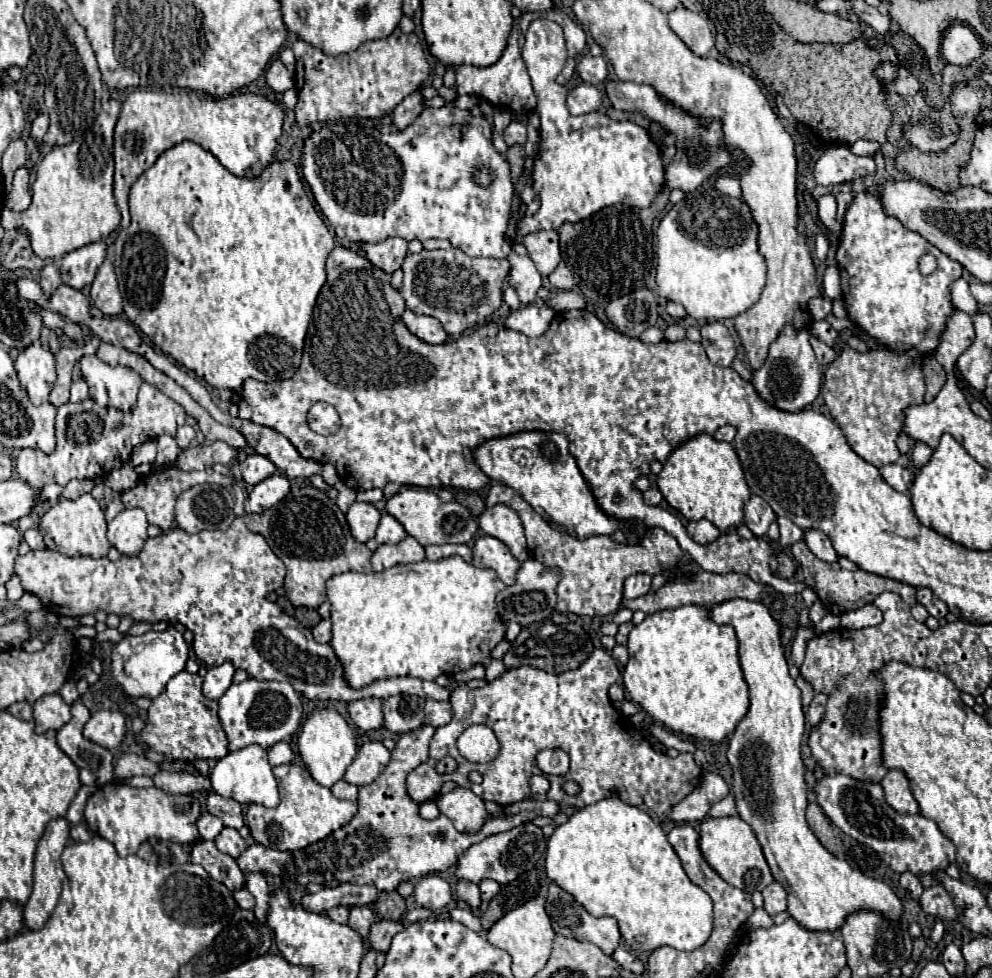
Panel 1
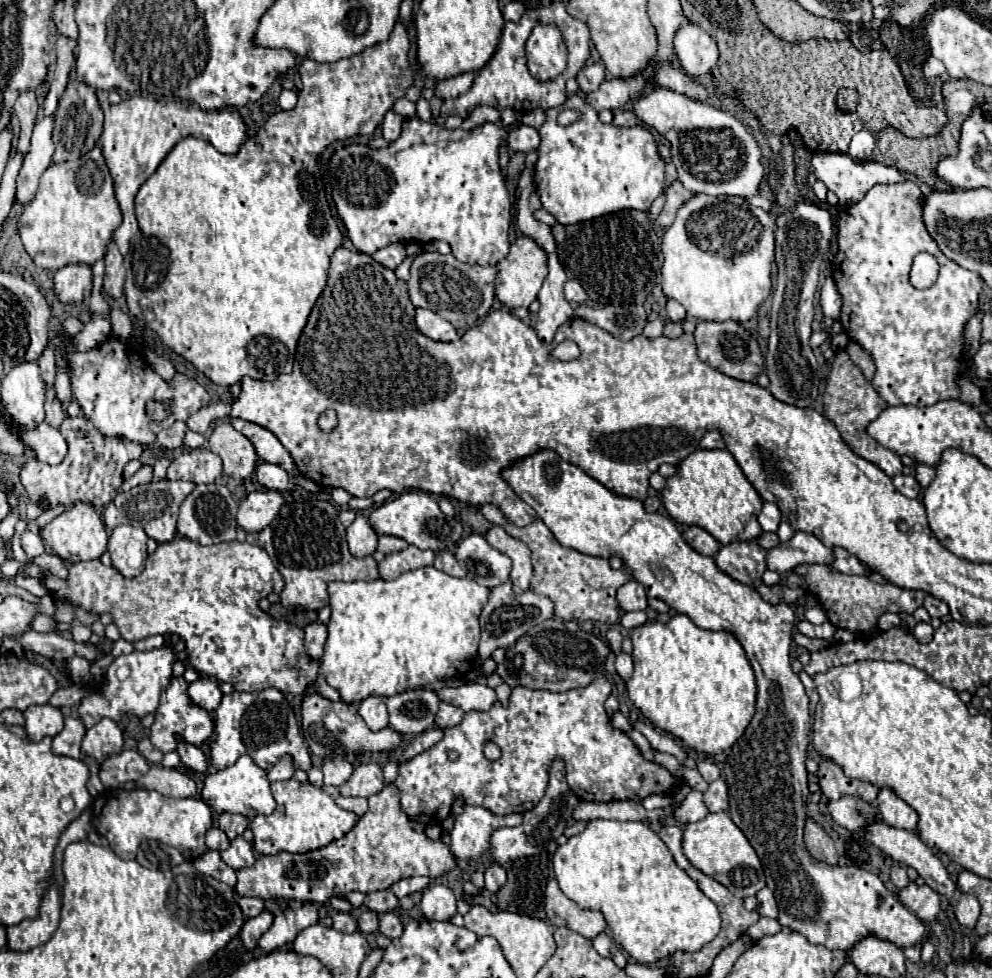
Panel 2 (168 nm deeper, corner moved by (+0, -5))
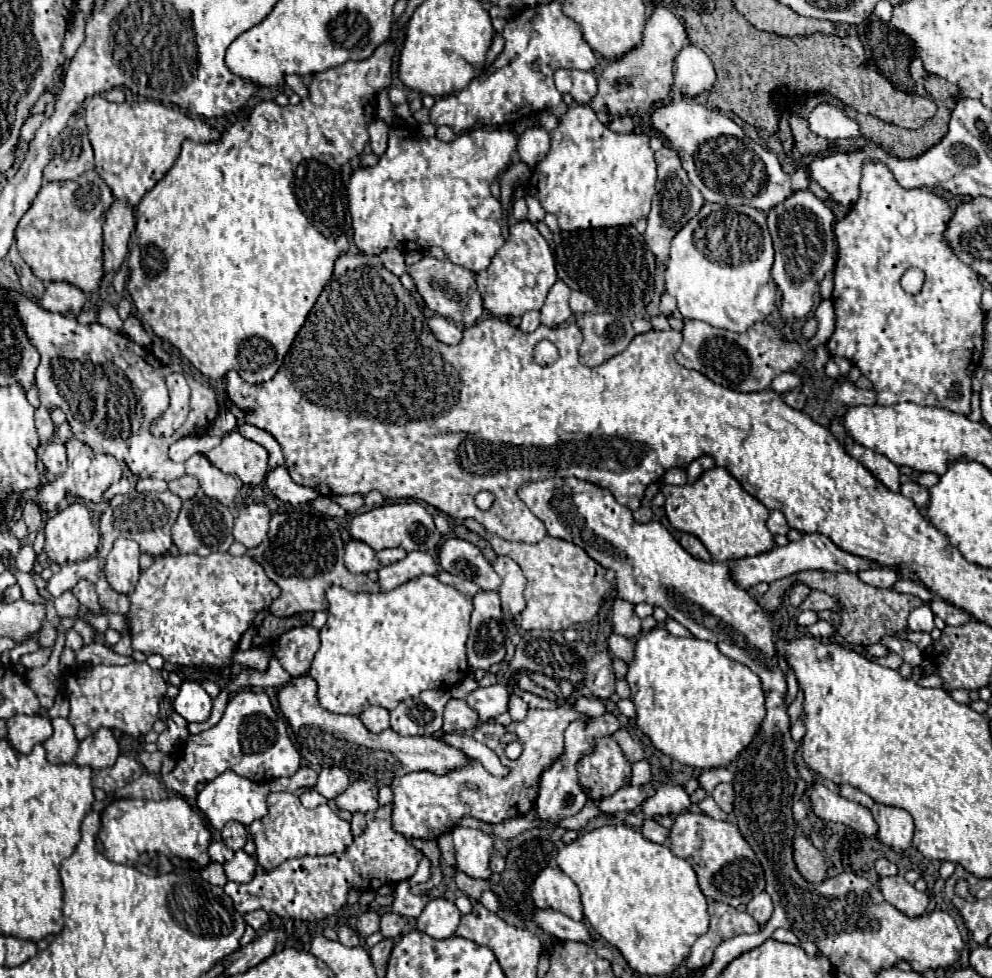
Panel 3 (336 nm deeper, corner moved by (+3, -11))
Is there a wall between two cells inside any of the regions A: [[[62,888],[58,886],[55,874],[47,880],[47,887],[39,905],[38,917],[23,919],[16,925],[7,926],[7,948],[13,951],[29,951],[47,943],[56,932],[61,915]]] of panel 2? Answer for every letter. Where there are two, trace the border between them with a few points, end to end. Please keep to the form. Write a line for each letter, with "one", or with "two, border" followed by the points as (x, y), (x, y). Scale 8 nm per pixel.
A: one

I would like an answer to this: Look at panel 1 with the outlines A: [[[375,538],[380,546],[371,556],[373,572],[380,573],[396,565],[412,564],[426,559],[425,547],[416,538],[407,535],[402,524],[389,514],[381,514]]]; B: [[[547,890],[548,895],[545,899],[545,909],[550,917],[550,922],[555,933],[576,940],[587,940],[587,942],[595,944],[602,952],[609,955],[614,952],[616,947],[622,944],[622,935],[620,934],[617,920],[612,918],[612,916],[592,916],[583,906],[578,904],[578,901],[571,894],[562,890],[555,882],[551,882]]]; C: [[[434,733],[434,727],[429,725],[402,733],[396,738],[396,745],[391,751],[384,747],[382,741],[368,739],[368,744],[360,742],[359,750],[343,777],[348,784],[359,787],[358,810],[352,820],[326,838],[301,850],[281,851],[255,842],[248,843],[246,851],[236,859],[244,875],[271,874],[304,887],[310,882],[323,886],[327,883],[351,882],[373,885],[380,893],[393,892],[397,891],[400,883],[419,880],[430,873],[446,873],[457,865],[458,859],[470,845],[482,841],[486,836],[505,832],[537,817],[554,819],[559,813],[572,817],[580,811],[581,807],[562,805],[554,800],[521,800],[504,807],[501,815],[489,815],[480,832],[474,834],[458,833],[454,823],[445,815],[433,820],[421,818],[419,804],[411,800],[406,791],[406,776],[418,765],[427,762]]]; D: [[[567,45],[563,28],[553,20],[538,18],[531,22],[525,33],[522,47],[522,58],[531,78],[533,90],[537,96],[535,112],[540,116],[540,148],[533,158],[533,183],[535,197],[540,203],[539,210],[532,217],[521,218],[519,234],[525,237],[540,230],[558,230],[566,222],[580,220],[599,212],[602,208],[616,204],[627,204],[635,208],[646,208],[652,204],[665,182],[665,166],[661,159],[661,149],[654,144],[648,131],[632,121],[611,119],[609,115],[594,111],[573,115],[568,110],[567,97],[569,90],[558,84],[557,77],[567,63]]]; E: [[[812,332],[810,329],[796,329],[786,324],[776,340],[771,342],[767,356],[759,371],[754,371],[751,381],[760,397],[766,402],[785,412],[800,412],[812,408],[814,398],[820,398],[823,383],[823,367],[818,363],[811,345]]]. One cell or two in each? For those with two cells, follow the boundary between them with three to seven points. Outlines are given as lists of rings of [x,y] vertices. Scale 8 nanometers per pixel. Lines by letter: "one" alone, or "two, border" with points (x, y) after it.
A: two, border (406, 534), (396, 543), (382, 543), (380, 545)
B: one
C: two, border (391, 751), (389, 761), (381, 772), (372, 781), (359, 787)
D: one
E: one

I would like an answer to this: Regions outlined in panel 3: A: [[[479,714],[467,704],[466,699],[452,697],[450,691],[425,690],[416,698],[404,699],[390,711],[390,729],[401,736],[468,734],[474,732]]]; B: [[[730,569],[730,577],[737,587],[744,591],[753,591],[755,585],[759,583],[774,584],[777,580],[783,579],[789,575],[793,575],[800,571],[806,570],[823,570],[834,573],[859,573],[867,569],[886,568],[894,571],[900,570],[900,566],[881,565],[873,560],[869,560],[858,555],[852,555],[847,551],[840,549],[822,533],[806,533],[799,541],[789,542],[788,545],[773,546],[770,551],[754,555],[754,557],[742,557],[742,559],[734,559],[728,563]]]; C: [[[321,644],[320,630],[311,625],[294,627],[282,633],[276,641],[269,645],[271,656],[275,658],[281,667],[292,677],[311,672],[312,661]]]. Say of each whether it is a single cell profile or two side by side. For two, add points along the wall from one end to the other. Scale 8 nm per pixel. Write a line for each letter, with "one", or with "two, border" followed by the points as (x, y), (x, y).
A: two, border (451, 696), (443, 707), (442, 732)
B: one
C: one

